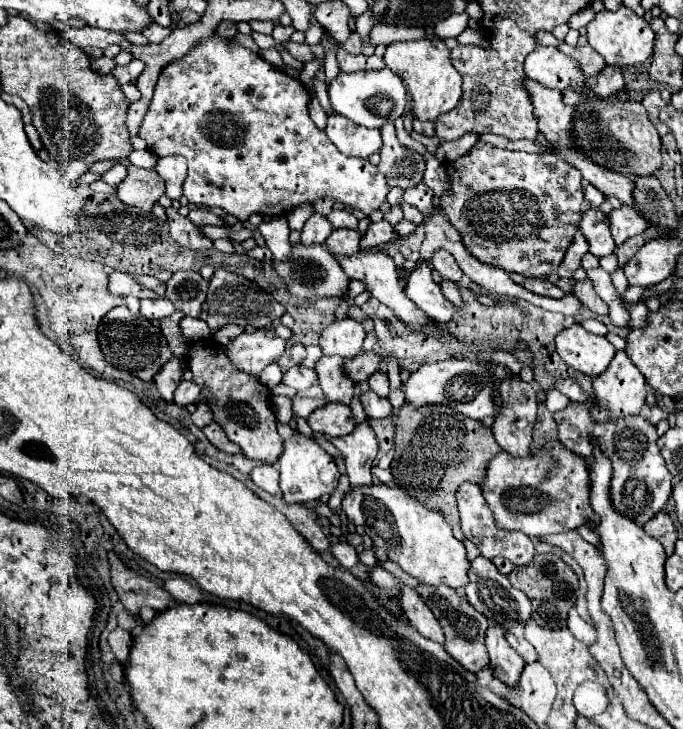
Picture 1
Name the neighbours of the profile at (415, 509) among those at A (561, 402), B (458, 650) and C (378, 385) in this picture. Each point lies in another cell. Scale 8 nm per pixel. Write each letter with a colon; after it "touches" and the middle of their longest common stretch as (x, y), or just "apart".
A: apart
B: touches (442, 584)
C: apart

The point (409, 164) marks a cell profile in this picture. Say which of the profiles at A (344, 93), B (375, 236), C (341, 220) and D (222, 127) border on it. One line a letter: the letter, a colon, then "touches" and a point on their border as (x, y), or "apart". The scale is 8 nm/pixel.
A: touches (386, 123)
B: apart
C: apart
D: touches (383, 175)

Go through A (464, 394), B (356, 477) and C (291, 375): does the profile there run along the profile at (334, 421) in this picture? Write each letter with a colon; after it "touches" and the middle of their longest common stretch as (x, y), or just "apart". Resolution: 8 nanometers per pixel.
A: apart
B: touches (345, 435)
C: apart

